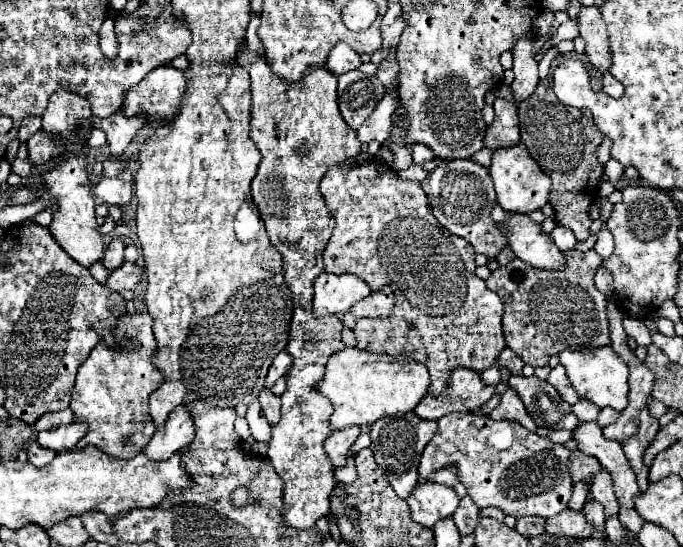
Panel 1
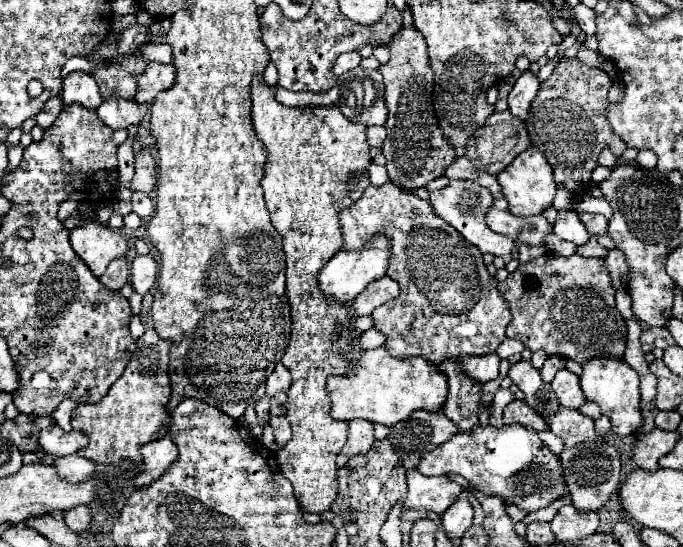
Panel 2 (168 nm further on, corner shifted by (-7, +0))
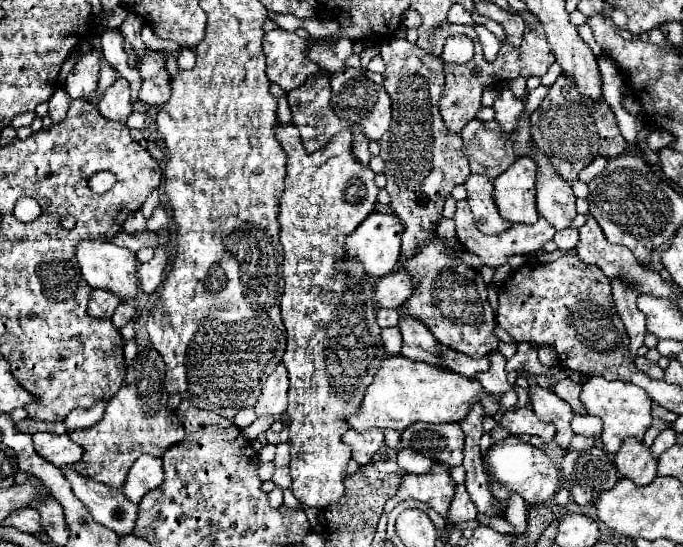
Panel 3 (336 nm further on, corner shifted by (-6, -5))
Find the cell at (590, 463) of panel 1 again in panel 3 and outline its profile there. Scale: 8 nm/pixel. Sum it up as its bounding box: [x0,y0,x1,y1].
[561,445,617,505]

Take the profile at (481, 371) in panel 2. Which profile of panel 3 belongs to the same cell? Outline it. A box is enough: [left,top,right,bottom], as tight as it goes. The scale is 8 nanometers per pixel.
[439,343,489,379]

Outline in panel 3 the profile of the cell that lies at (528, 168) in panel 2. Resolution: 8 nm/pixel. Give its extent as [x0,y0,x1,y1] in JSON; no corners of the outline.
[493,157,539,223]

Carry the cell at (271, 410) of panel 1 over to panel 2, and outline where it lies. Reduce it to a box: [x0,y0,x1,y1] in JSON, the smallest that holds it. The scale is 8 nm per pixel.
[270,416,292,448]

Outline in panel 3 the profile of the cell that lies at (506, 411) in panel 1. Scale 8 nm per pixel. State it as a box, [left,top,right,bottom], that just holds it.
[501,407,555,443]

